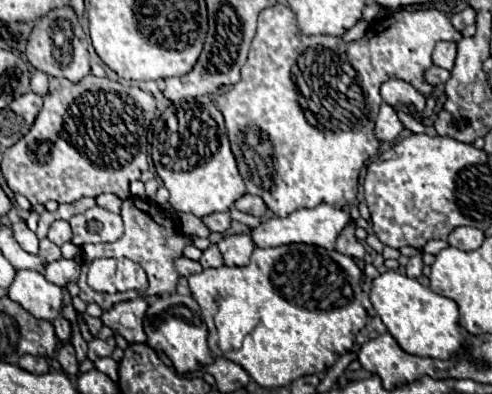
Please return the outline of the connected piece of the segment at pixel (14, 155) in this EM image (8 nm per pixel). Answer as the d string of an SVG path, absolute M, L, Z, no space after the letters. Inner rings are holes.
M87 75L87 77L83 77L77 83L71 83L67 79L55 79L55 77L51 77L49 79L49 93L43 97L43 107L41 107L35 123L31 125L29 133L25 137L21 137L15 145L11 145L9 149L3 151L3 161L1 161L3 177L5 177L5 181L7 181L7 185L11 187L13 193L25 195L31 203L45 203L49 199L55 199L57 203L63 205L63 203L77 201L81 197L97 197L101 193L115 193L117 197L125 200L131 196L129 190L130 179L140 179L142 171L149 169L147 161L147 133L149 133L149 127L151 127L151 119L153 117L155 117L155 99L153 99L151 93L141 91L139 87L125 87L125 85L117 83L117 81L111 81L107 77L95 77L95 75Z

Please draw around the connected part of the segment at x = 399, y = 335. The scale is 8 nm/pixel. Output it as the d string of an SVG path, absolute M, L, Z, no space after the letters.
M387 271L373 281L369 299L389 333L407 353L449 359L451 355L459 353L465 345L465 333L461 331L457 303L449 297L433 293L429 287L423 287L417 279L399 275L395 271Z

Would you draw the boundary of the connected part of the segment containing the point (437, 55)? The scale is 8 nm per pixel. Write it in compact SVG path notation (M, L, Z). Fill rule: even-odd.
M439 41L433 51L433 63L439 67L445 67L445 69L451 69L455 63L455 55L457 55L457 43Z

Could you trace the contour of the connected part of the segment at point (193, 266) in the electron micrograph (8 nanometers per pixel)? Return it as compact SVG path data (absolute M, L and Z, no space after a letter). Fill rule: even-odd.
M187 257L175 259L173 265L175 265L177 273L183 275L183 277L189 277L189 275L193 275L193 273L201 273L201 271L203 271L203 267L201 267L197 261L191 261L191 259L187 259Z

